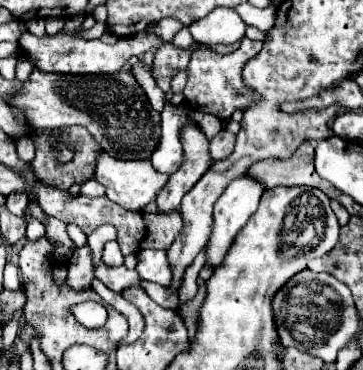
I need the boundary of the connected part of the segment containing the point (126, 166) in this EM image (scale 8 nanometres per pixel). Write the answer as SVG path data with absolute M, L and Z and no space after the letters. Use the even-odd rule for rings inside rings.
M105 150L97 154L95 180L105 186L105 194L113 202L125 204L127 208L137 208L135 204L141 204L139 194L143 194L143 204L147 206L161 186L165 186L167 178L165 174L157 174L149 160L117 160ZM125 194L133 194L129 204Z

